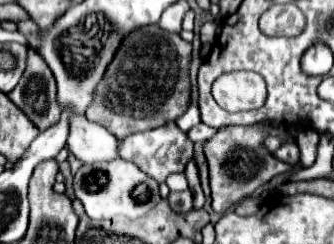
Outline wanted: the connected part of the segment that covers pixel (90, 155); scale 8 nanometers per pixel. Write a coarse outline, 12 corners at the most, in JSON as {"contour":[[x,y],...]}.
{"contour":[[83,115],[71,119],[67,145],[85,165],[119,157],[119,141]]}

